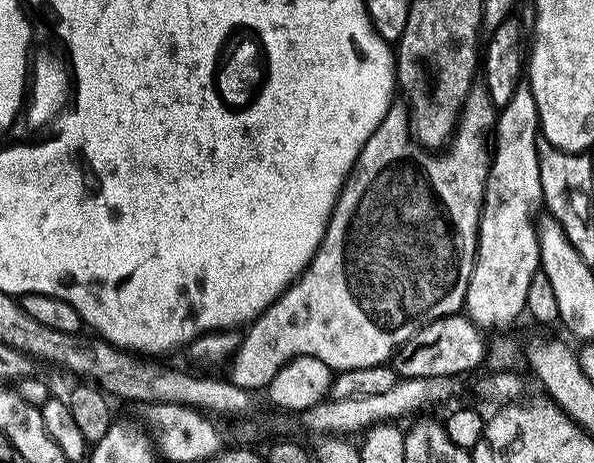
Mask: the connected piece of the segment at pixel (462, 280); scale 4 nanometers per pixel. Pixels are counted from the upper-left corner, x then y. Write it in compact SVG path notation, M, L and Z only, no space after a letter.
M480 84L473 85L467 100L464 101L464 111L460 114L460 125L456 129L450 147L447 152L436 153L425 150L413 138L412 131L408 129L408 107L403 104L391 106L386 112L386 116L382 116L382 124L378 124L378 128L374 128L374 136L370 136L370 140L366 140L358 160L348 174L348 179L340 187L340 195L336 197L336 206L332 210L328 227L324 230L324 238L320 242L319 248L316 249L315 256L310 260L310 264L300 273L299 278L274 300L274 304L270 304L270 308L261 312L256 317L256 321L243 331L240 347L236 349L236 353L230 359L232 367L226 372L230 381L238 388L249 392L263 391L270 384L270 380L274 380L274 376L278 376L278 372L283 366L290 360L294 360L296 356L314 356L314 360L322 360L322 364L326 364L333 372L383 366L401 346L406 344L406 340L410 340L410 336L417 334L426 324L451 314L461 313L464 310L466 288L470 284L470 272L476 263L480 213L484 203L486 180L492 163L490 135L493 133L497 117L498 108L490 100L487 89Z

